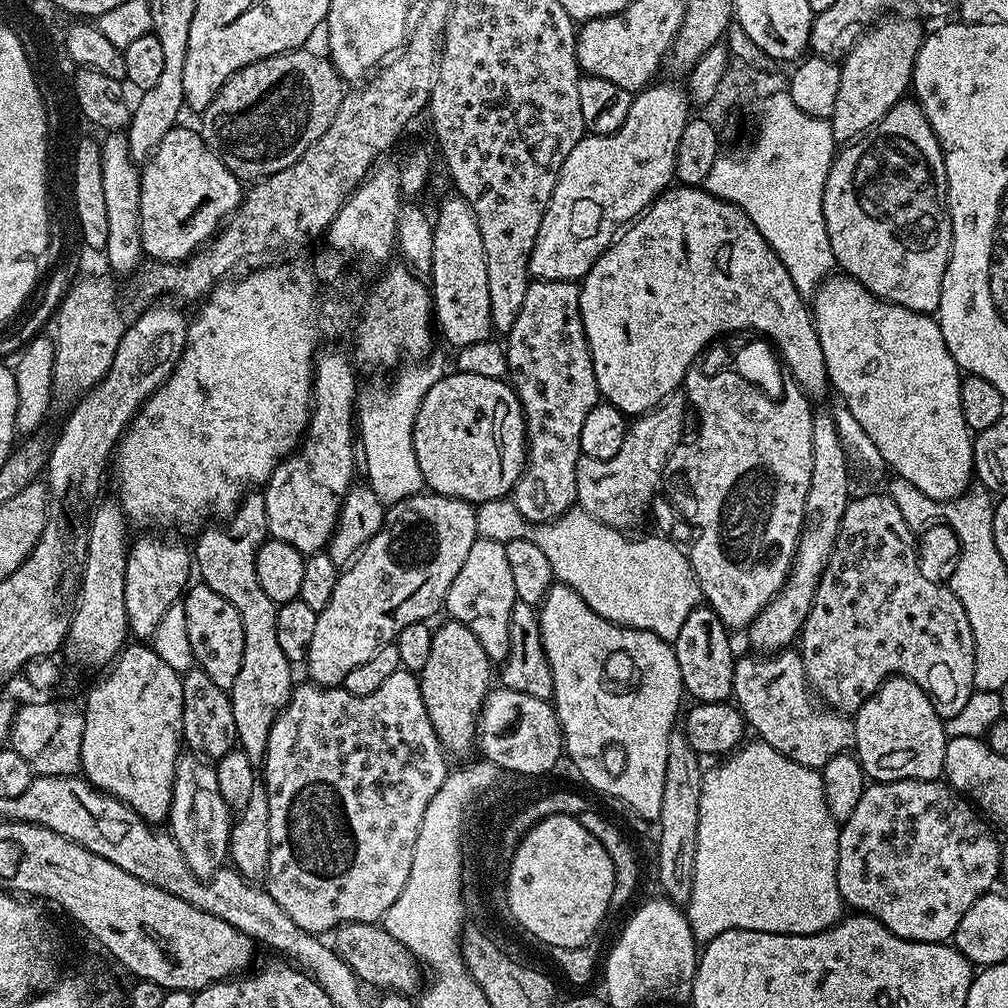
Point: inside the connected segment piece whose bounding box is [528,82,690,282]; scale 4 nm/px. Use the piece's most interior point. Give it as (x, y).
(606, 182)

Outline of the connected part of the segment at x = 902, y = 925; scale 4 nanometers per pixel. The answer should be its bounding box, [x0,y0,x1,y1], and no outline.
[836,779,1001,944]

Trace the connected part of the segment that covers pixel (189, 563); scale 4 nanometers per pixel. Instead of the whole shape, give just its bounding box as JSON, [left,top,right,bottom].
[126,534,194,641]

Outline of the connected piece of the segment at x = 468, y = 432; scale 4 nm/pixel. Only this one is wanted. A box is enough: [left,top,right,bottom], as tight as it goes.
[412,370,528,505]

